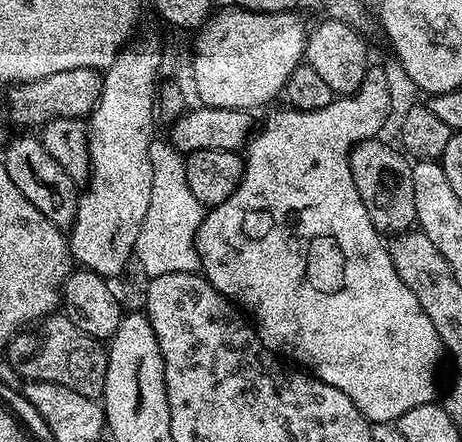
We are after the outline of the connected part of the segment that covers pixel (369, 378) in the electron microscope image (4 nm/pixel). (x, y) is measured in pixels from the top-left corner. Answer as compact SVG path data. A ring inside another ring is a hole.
M369 67L364 75L364 86L350 96L335 98L328 106L318 110L306 110L303 112L291 106L283 106L277 112L272 112L264 120L264 125L259 125L258 131L249 139L246 145L246 159L244 161L244 177L242 182L226 198L226 202L215 205L207 213L200 228L197 230L196 248L201 258L202 274L229 300L235 302L250 317L260 341L269 350L281 357L293 356L297 365L310 370L311 375L316 376L322 382L342 390L354 406L369 422L387 424L394 422L406 410L414 410L414 406L431 404L436 396L436 367L442 360L442 345L438 338L438 330L434 330L434 322L426 318L426 310L418 306L418 298L410 294L410 286L398 278L398 270L394 270L394 262L389 245L385 237L375 228L374 222L366 212L366 206L362 204L358 189L354 184L351 174L352 148L361 140L371 140L379 137L380 128L386 120L390 110L390 94L388 93L387 76L383 67Z

